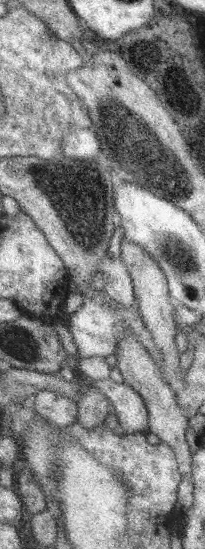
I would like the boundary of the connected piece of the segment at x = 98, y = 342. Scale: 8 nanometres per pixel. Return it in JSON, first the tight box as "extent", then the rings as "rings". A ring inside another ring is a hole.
{"extent":[66,298,164,367],"rings":[[[86,298],[82,307],[78,308],[76,312],[69,314],[66,323],[76,343],[78,358],[80,359],[92,358],[93,356],[106,358],[107,356],[114,355],[118,338],[120,338],[122,333],[126,336],[126,334],[130,332],[130,334],[134,334],[134,336],[138,338],[138,342],[148,350],[148,354],[152,356],[154,362],[156,362],[159,367],[164,366],[164,351],[154,343],[152,331],[144,325],[142,315],[140,315],[136,304],[128,307],[123,306],[121,310],[118,310],[114,309],[114,307],[110,307],[110,305]]]}

